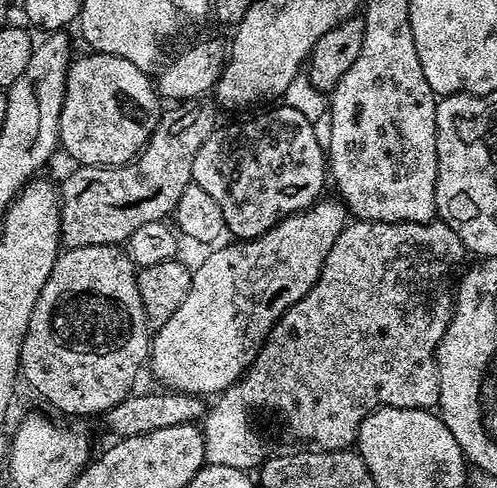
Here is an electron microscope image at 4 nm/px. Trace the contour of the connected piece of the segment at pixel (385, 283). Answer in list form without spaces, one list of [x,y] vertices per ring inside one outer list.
[[[437,219],[428,223],[376,223],[375,221],[351,220],[346,228],[340,231],[336,243],[332,243],[332,251],[328,251],[328,259],[324,259],[324,267],[320,271],[316,283],[308,291],[308,295],[304,295],[304,299],[295,303],[271,327],[266,342],[262,344],[261,351],[256,355],[254,362],[246,368],[246,374],[236,384],[230,385],[220,394],[222,413],[207,412],[201,418],[202,446],[207,462],[212,465],[254,471],[266,460],[268,456],[266,441],[258,434],[258,429],[254,426],[253,419],[250,418],[250,412],[253,409],[278,409],[283,423],[290,428],[291,435],[299,437],[302,441],[311,441],[314,444],[311,446],[317,447],[319,450],[351,448],[358,440],[360,423],[379,405],[433,410],[438,403],[438,363],[436,360],[438,344],[454,312],[458,264],[461,263],[462,257],[466,256],[467,252],[462,246],[460,235],[456,235],[456,231],[452,231],[452,227],[448,227],[443,221]]]

